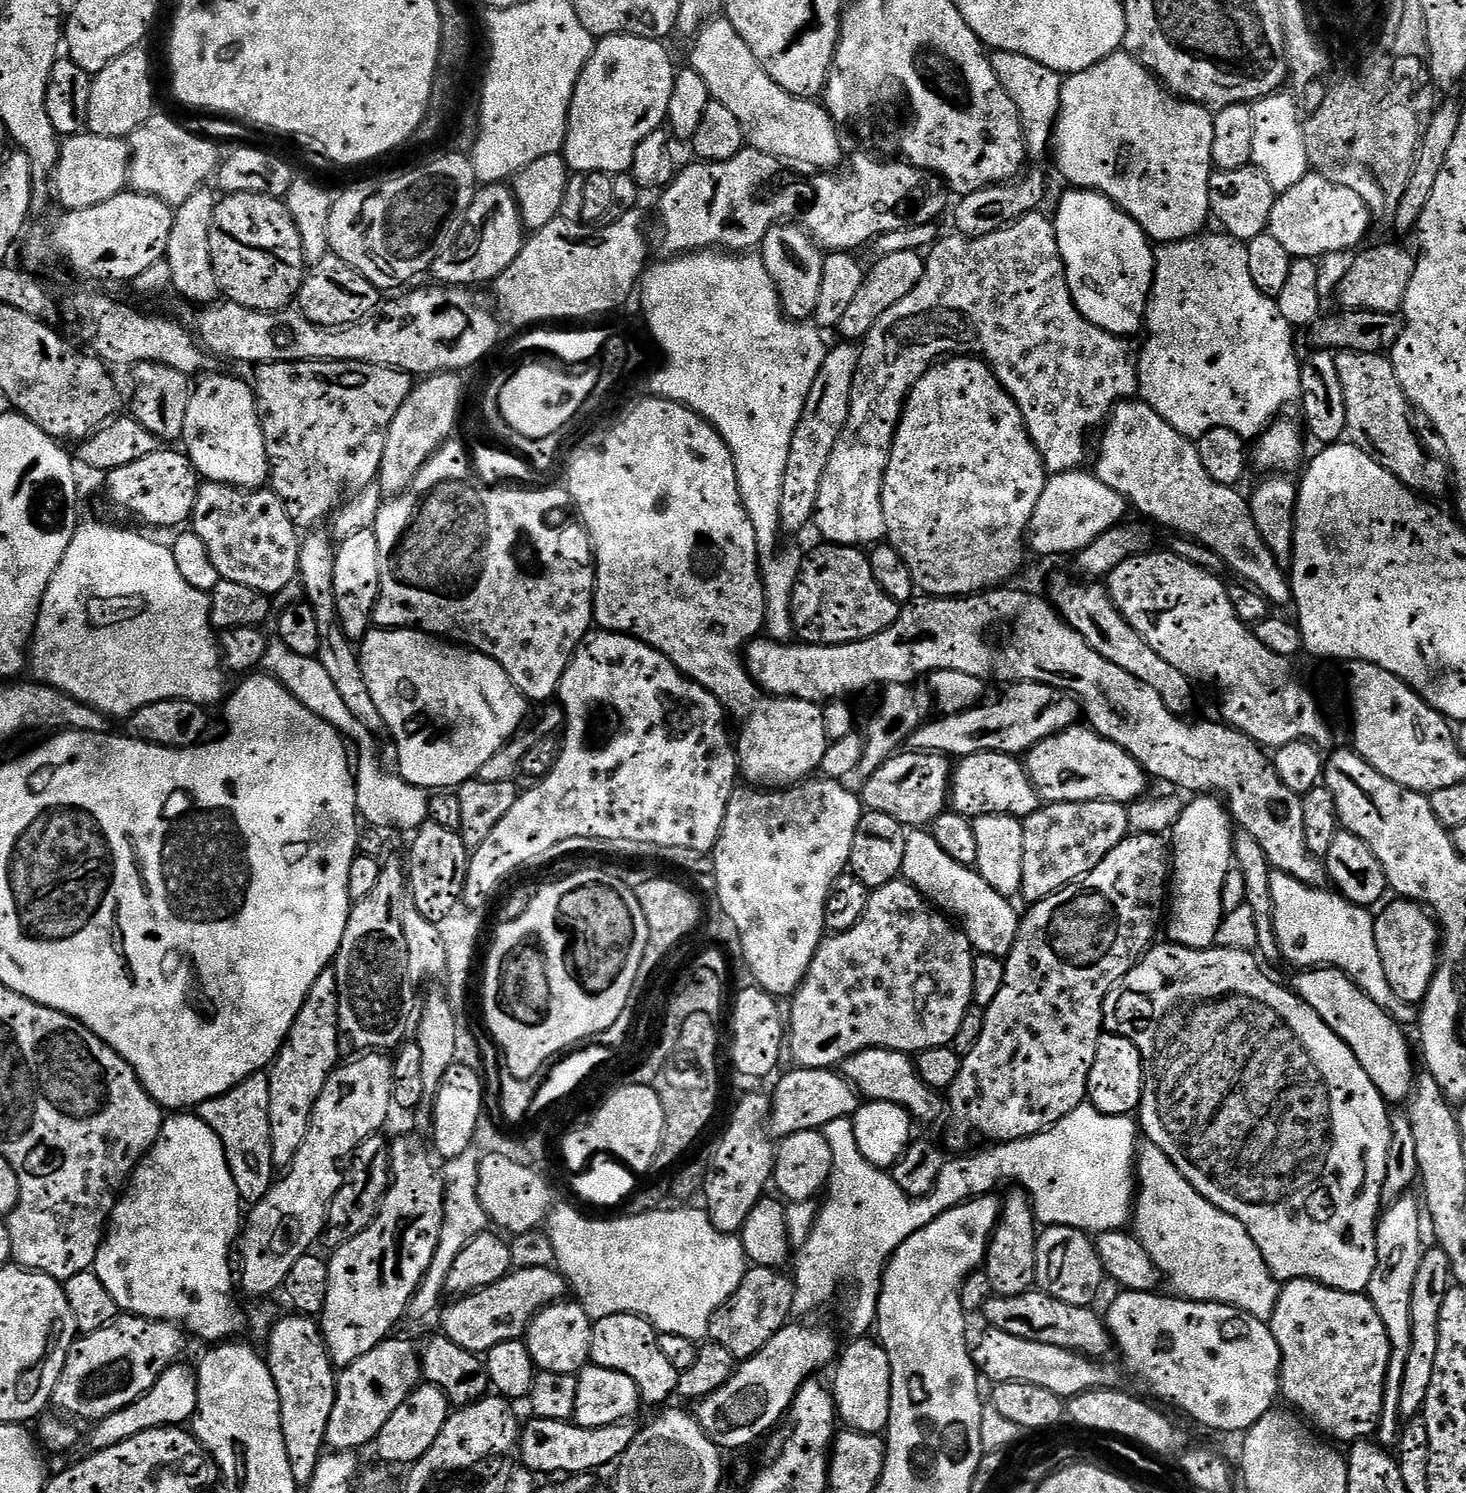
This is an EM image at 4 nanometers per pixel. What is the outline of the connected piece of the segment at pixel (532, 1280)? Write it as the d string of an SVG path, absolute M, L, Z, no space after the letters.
M555 1267L538 1270L517 1268L488 1288L453 1299L453 1304L445 1303L438 1321L444 1327L441 1328L443 1335L448 1336L450 1342L462 1346L462 1350L486 1354L502 1342L521 1339L543 1308L565 1299L569 1292L568 1281Z

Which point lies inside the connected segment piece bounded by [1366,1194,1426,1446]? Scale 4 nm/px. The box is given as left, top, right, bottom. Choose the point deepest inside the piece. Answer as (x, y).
(1399, 1250)

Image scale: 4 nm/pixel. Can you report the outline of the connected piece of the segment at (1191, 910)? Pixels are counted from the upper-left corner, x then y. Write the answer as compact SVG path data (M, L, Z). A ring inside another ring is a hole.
M1200 794L1185 803L1182 814L1171 828L1170 903L1166 908L1167 939L1173 944L1181 944L1187 948L1211 948L1216 944L1220 921L1226 915L1222 910L1222 882L1226 882L1226 874L1234 866L1232 854L1234 821L1227 807L1215 795Z

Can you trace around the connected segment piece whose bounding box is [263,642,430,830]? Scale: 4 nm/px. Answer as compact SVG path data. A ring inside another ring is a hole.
M276 642L268 649L268 655L264 657L263 667L276 681L302 705L310 710L318 718L322 718L331 728L343 734L349 741L360 740L360 772L358 768L358 783L356 786L356 810L359 819L365 825L381 830L388 828L409 828L415 830L429 823L428 798L429 789L419 788L408 784L395 771L387 772L380 761L380 748L376 745L374 737L368 733L367 728L360 720L357 713L342 702L342 694L334 687L334 678L326 674L326 669L320 665L315 656L303 656L294 654L285 644Z

